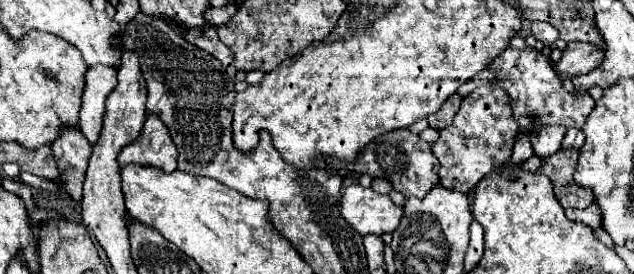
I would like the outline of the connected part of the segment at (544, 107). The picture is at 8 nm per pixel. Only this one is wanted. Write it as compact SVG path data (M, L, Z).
M513 36L509 46L487 66L487 70L493 74L493 80L469 80L465 82L457 94L459 96L467 96L473 92L473 86L483 86L483 84L491 84L491 86L499 86L505 92L509 90L509 98L511 98L511 108L513 108L513 116L521 128L521 132L531 132L533 126L563 126L563 128L577 128L581 130L587 116L591 114L591 110L595 108L595 100L589 96L589 92L567 92L561 84L559 74L553 70L553 66L549 64L549 58L543 56L541 52L537 52L537 48L531 48L525 38L521 36Z

